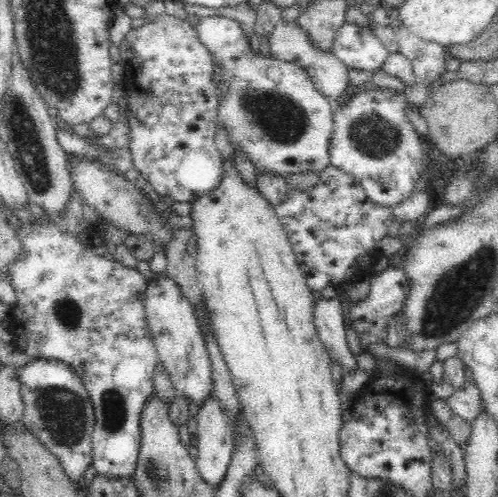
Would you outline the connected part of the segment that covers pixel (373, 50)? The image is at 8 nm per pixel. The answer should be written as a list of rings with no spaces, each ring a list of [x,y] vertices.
[[[346,22],[338,28],[330,51],[347,68],[372,72],[380,69],[389,55],[372,28]]]

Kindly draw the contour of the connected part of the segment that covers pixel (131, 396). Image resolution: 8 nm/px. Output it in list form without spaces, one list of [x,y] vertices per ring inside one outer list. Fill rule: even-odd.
[[[72,182],[72,190],[70,190],[70,196],[68,196],[68,204],[66,204],[66,208],[64,208],[64,212],[58,212],[56,214],[48,214],[46,215],[45,219],[41,218],[35,218],[35,220],[27,220],[24,222],[21,222],[19,220],[19,225],[15,226],[16,228],[16,237],[18,237],[18,241],[20,241],[20,254],[16,256],[14,260],[12,260],[11,264],[8,264],[8,276],[6,276],[6,280],[8,283],[10,283],[11,288],[14,290],[14,293],[16,294],[17,302],[12,305],[13,308],[11,310],[10,314],[10,320],[8,324],[8,330],[12,333],[12,336],[14,336],[14,339],[12,340],[12,344],[14,344],[17,352],[20,355],[23,355],[25,357],[28,356],[28,359],[30,360],[58,360],[62,364],[66,364],[69,368],[73,369],[73,372],[82,380],[82,384],[84,385],[84,389],[88,391],[88,397],[90,397],[90,401],[92,401],[92,408],[94,411],[94,420],[95,420],[95,430],[92,434],[92,443],[93,443],[93,451],[92,451],[92,463],[94,468],[96,469],[96,474],[99,474],[100,476],[115,476],[118,478],[118,476],[124,476],[124,477],[130,477],[132,476],[132,472],[134,472],[134,468],[136,468],[136,454],[138,452],[138,448],[140,448],[140,436],[141,431],[139,428],[139,422],[140,422],[140,412],[142,412],[142,408],[144,408],[144,404],[146,404],[146,400],[148,396],[152,395],[153,390],[153,378],[154,378],[154,372],[156,370],[156,366],[158,366],[159,361],[157,358],[157,351],[155,349],[155,345],[152,341],[152,334],[149,332],[148,328],[148,322],[146,318],[146,312],[144,309],[144,296],[145,291],[148,287],[148,277],[149,274],[144,270],[142,267],[135,267],[135,268],[128,268],[127,266],[124,266],[123,264],[120,264],[118,262],[115,262],[112,258],[109,258],[106,256],[99,256],[94,253],[94,250],[92,249],[92,245],[88,243],[84,243],[79,239],[79,236],[82,233],[88,233],[92,232],[95,229],[96,224],[98,222],[102,221],[101,216],[95,212],[95,208],[92,208],[84,199],[83,196],[77,192],[77,190],[73,187]]]

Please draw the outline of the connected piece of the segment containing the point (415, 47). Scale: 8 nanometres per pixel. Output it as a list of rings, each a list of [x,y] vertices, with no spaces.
[[[399,18],[392,20],[390,25],[399,43],[399,53],[412,62],[417,75],[415,83],[403,91],[404,97],[411,106],[422,106],[426,102],[430,84],[445,72],[444,62],[448,59],[446,47],[422,40]]]

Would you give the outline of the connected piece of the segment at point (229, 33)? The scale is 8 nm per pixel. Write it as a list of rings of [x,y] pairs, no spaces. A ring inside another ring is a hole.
[[[222,15],[200,17],[195,29],[213,60],[222,64],[221,85],[228,87],[228,94],[219,100],[218,126],[228,129],[231,144],[245,152],[260,171],[268,170],[284,177],[302,170],[322,172],[329,165],[328,138],[332,134],[334,104],[316,89],[304,68],[295,62],[252,53],[240,23],[234,19]]]

